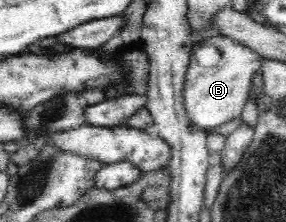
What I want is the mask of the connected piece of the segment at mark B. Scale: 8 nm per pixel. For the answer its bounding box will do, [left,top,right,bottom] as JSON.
[184,35,265,132]

